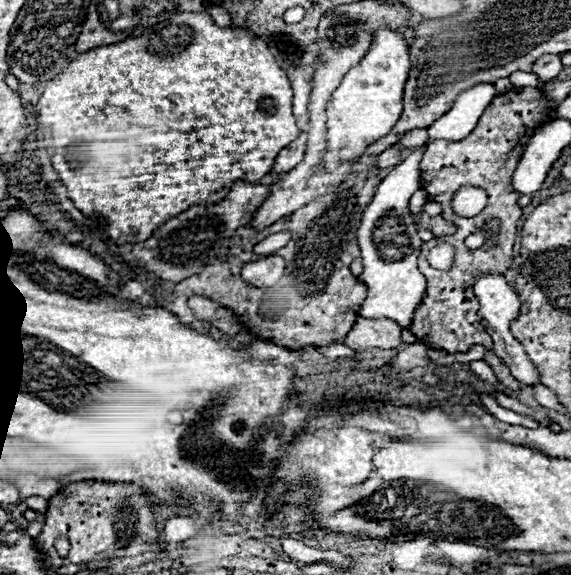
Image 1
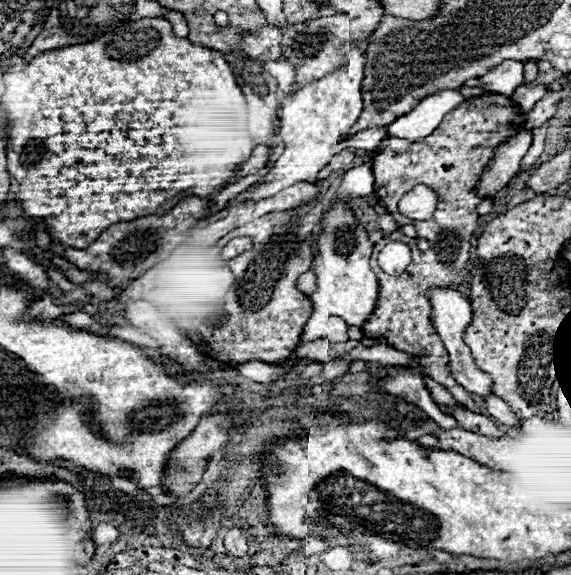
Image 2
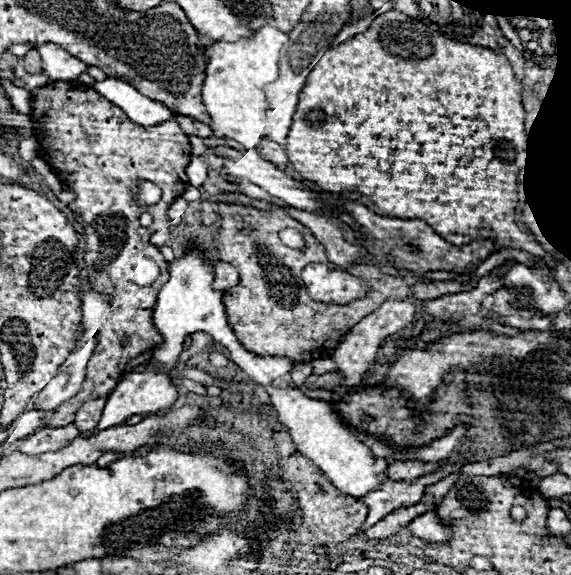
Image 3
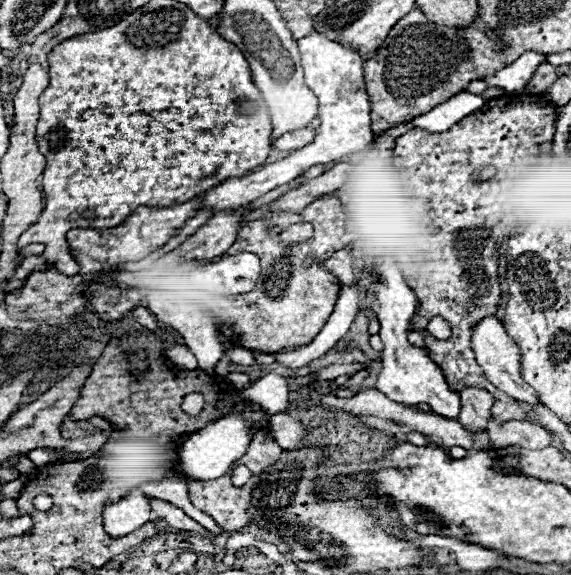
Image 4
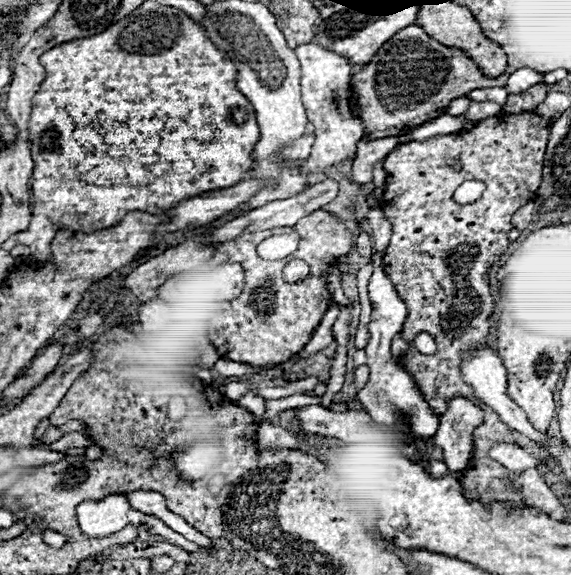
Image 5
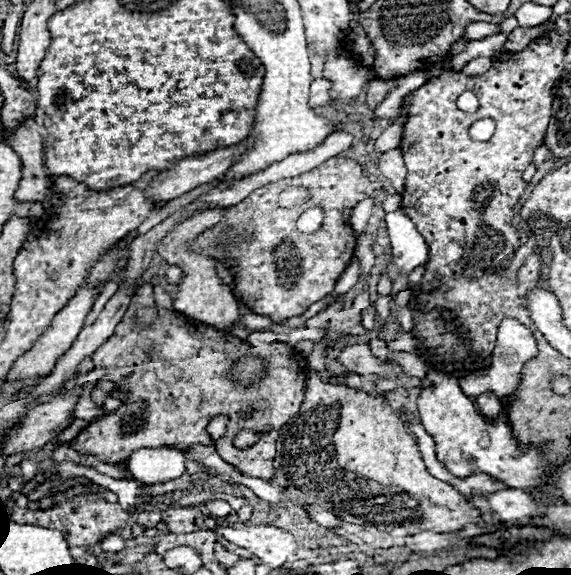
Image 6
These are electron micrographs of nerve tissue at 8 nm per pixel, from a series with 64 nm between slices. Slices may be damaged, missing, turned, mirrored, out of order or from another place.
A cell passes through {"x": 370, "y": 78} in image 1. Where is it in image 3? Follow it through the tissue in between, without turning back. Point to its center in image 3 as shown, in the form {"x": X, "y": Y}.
{"x": 233, "y": 95}

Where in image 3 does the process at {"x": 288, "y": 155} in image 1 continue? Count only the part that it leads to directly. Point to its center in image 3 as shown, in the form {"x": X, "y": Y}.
{"x": 273, "y": 154}

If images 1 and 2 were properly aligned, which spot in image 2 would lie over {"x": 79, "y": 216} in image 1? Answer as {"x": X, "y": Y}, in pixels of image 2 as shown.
{"x": 28, "y": 216}

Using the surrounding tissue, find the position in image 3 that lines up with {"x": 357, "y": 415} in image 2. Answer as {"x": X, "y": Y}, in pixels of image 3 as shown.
{"x": 177, "y": 429}

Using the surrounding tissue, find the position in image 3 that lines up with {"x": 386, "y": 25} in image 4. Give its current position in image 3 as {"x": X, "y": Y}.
{"x": 194, "y": 13}

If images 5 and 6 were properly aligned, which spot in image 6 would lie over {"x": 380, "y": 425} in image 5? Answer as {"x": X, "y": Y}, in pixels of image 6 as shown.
{"x": 429, "y": 360}

